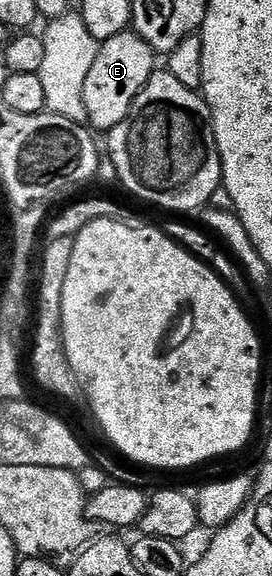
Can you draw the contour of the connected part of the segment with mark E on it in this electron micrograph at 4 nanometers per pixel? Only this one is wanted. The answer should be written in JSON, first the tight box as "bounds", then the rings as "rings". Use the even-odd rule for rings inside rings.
{"bounds":[83,32,155,131],"rings":[[[136,32],[111,36],[111,40],[101,43],[99,56],[95,56],[95,65],[87,76],[87,84],[83,84],[83,104],[87,108],[88,125],[94,131],[114,130],[129,115],[131,104],[154,72],[153,58],[155,51]]]}

